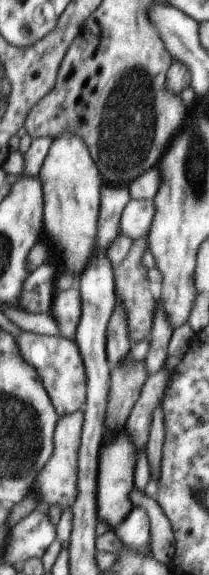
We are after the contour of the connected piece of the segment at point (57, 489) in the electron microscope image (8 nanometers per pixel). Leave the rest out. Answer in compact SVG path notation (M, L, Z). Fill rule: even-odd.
M76 410L68 415L58 416L58 424L54 429L54 450L47 460L42 471L37 472L33 484L31 484L31 495L37 502L35 510L39 508L48 509L51 505L58 505L59 511L63 512L65 506L71 508L78 495L78 451L81 449L81 434L83 426L83 412Z

